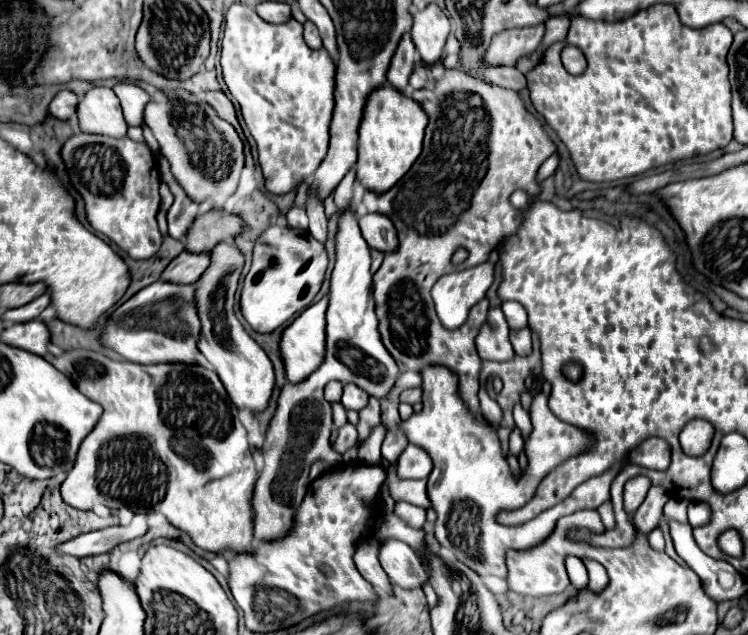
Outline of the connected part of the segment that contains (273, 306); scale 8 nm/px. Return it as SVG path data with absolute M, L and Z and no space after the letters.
M272 225L268 227L254 245L254 259L252 259L252 267L244 279L244 287L242 287L242 297L240 297L240 311L244 315L244 319L248 321L248 325L258 331L258 333L270 333L276 327L284 325L286 321L294 319L300 311L304 311L312 299L316 297L316 293L322 287L322 279L328 267L328 255L324 245L318 239L312 239L312 235L308 235L308 231L302 229L292 229L286 225Z

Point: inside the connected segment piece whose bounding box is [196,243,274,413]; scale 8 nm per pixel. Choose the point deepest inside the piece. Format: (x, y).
(247, 374)

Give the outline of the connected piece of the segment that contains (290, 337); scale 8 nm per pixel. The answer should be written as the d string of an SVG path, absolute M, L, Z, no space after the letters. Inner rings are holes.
M324 297L318 303L310 305L302 315L298 315L292 321L292 325L288 325L282 331L278 347L280 347L280 357L284 363L284 375L286 375L288 383L304 381L322 363L322 359L324 359L324 325L326 325L324 313L326 313L326 307L328 307L328 299Z

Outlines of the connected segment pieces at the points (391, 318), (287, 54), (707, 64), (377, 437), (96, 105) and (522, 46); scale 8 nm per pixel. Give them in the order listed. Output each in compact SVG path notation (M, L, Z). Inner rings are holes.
M460 67L446 69L442 79L438 79L432 89L424 87L420 91L412 91L412 99L416 99L422 105L422 109L430 119L420 157L414 161L410 171L388 191L374 193L372 189L366 189L364 193L366 209L390 217L390 221L398 229L398 239L400 239L398 249L386 253L382 267L374 273L372 295L376 299L378 331L384 347L396 359L400 373L410 369L422 371L428 365L442 365L452 369L452 373L458 375L458 391L462 401L468 405L474 417L480 417L480 405L478 405L480 357L474 339L478 335L478 329L486 321L489 302L486 298L482 299L470 309L466 323L450 331L442 327L440 319L436 317L430 289L442 275L460 269L450 261L458 247L464 247L470 253L464 265L478 265L488 259L490 251L496 249L504 237L512 235L518 229L520 215L512 209L508 197L516 189L526 189L532 195L532 199L536 199L536 195L540 193L540 187L536 183L536 171L556 151L556 145L544 133L542 123L524 109L516 91L508 91L492 83L484 83L482 79L468 75ZM412 227L448 227L448 229L444 233L436 233L436 231L420 233Z
M232 5L226 11L224 39L222 39L222 71L232 97L242 107L242 117L258 143L258 163L264 173L266 189L282 195L298 187L310 177L328 151L328 125L334 109L334 61L328 51L310 49L302 37L302 25L296 19L288 23L268 23L246 5Z
M656 3L656 5L650 5L638 13L634 13L632 17L624 19L624 21L592 21L592 19L586 19L586 17L580 17L576 15L572 19L572 25L570 25L570 33L566 37L566 41L558 41L554 43L552 47L548 47L548 51L544 51L542 55L542 61L526 73L526 87L528 87L528 93L530 93L530 101L532 105L536 107L536 111L544 117L544 121L556 131L556 135L560 137L560 141L566 145L566 149L570 151L572 155L572 161L576 165L576 171L578 171L578 177L584 179L584 181L596 181L596 183L602 183L602 181L612 181L612 179L624 179L624 177L632 177L632 175L638 175L638 173L644 173L648 169L654 169L654 167L660 167L660 165L666 165L666 163L676 163L676 161L682 161L682 159L688 159L688 157L696 157L696 155L706 155L710 151L716 151L716 149L722 149L726 147L730 141L732 141L732 109L730 109L730 83L728 83L728 65L726 65L726 53L732 45L732 33L726 25L722 23L712 23L708 27L702 27L702 29L690 29L686 25L680 23L678 19L678 13L676 13L676 7L670 5L670 3ZM566 45L576 45L584 55L586 55L586 61L588 61L588 67L582 75L570 75L564 67L562 67L562 61L560 61L560 51L566 47Z
M378 423L376 427L372 427L370 435L358 445L358 459L362 463L378 463L380 461L380 445L384 435L388 433L388 427L384 423Z
M110 87L90 89L78 103L80 129L84 133L124 139L128 125L122 117L120 101Z
M544 25L524 27L524 29L508 29L500 31L492 37L488 51L484 53L484 61L488 65L515 66L518 59L530 55L544 39Z

